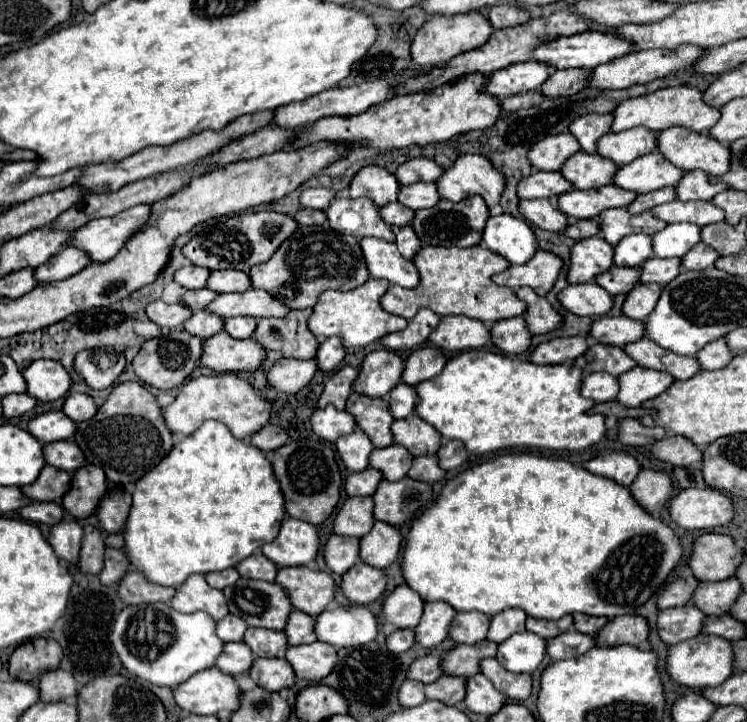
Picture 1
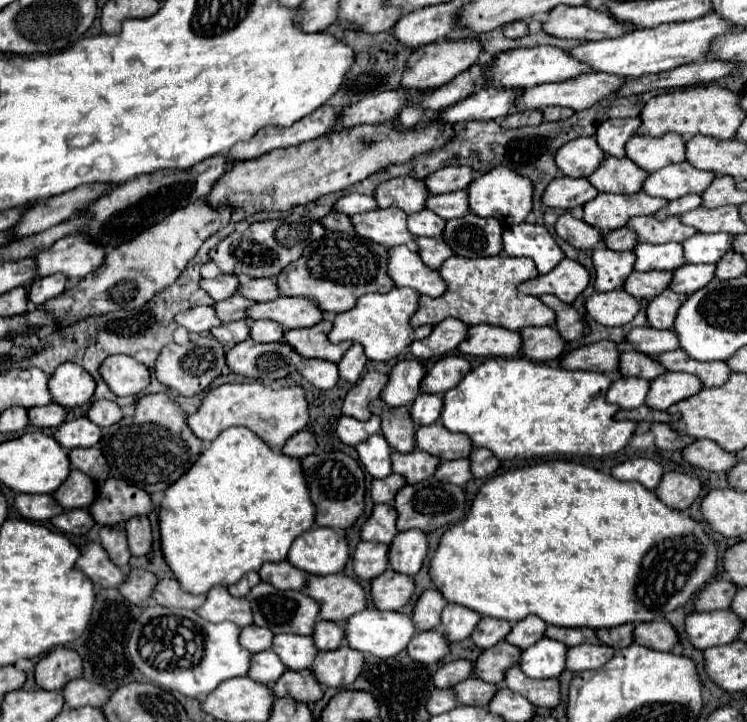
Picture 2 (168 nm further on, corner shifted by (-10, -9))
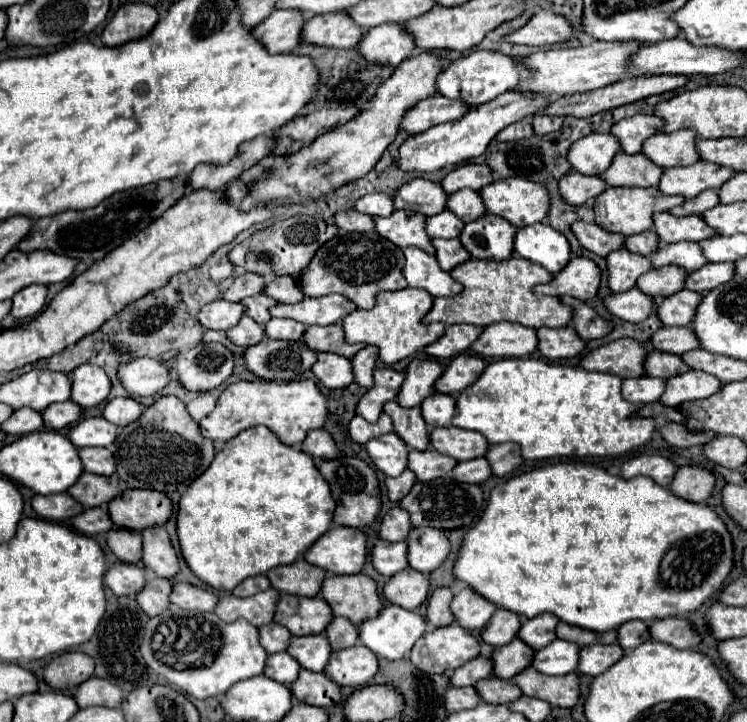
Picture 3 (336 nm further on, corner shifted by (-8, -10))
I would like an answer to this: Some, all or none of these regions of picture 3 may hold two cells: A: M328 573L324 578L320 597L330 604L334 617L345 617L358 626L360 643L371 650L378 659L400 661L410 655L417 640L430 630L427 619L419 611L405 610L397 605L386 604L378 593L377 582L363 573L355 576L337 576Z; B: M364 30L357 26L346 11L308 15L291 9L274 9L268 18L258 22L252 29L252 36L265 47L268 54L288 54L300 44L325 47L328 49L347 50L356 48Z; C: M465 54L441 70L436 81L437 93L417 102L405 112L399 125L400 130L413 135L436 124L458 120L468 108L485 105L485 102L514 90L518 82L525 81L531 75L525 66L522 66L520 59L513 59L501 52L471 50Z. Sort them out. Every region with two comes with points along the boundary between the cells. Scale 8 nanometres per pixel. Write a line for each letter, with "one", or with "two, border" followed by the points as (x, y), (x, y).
A: two, border (385, 603), (377, 615), (366, 618), (358, 626)
B: two, border (305, 14), (300, 28), (300, 43)
C: two, border (437, 93), (439, 92), (446, 97), (459, 100), (468, 107)

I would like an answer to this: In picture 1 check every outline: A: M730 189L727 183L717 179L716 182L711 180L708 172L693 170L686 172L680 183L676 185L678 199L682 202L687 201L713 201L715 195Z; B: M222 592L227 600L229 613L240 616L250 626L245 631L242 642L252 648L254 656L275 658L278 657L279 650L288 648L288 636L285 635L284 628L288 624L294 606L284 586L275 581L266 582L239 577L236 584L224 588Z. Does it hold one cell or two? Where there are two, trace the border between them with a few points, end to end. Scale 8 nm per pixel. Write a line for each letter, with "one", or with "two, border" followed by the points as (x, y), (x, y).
A: one
B: two, border (250, 627), (269, 627), (283, 630)

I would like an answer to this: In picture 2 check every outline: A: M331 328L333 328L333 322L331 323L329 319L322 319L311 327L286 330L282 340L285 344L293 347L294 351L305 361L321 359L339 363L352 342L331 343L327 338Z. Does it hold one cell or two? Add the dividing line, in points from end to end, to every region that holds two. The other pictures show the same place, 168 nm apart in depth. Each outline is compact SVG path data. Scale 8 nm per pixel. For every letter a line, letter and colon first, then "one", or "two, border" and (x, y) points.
A: one

